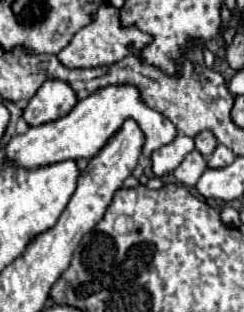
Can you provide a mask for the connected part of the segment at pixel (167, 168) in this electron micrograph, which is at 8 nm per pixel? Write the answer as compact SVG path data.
M180 133L172 143L156 149L150 155L150 159L152 159L152 173L156 177L164 177L164 175L172 173L192 149L194 149L194 139Z

